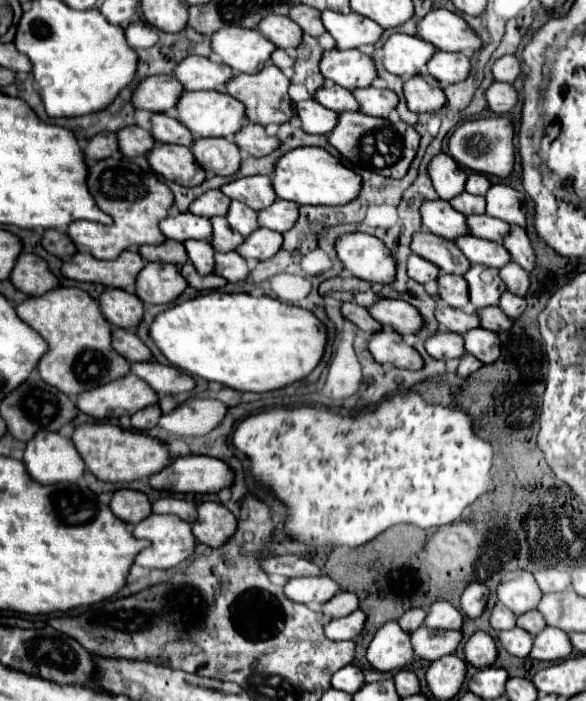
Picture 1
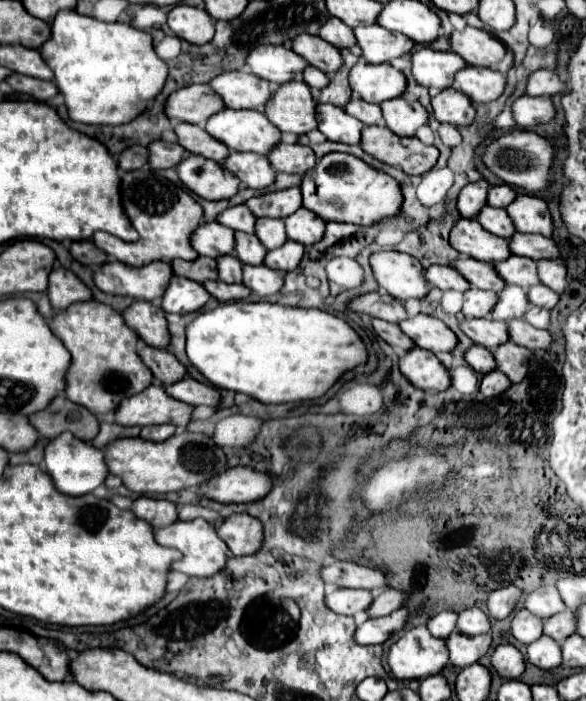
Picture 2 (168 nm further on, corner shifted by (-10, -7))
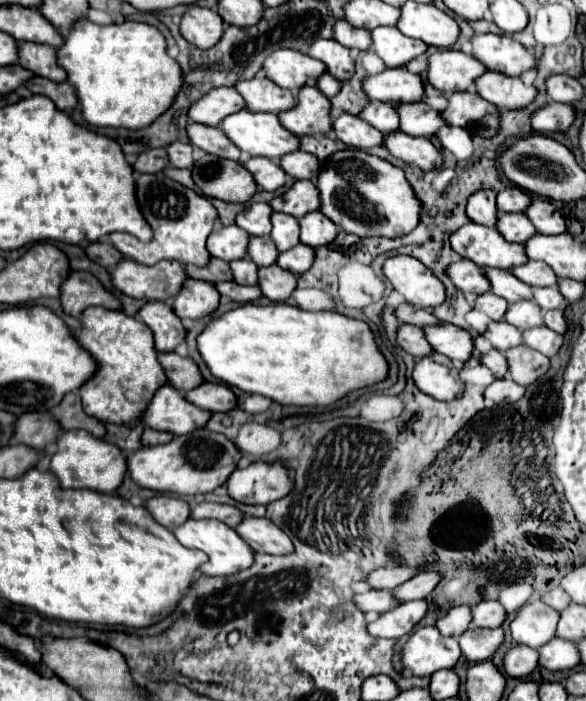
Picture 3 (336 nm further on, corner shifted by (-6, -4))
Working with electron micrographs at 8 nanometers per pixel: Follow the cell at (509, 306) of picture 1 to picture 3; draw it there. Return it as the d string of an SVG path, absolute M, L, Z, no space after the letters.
M554 309L554 311L546 311L544 313L544 323L546 323L546 327L548 329L552 329L552 331L556 331L556 333L566 333L566 321L564 321L564 315L562 315L562 311L558 311L558 309Z

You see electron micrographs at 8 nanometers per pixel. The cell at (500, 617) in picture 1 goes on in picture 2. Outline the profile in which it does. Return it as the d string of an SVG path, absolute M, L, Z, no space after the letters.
M522 608L516 612L516 616L512 620L512 636L520 644L532 644L534 640L538 640L542 636L542 624L544 624L544 620L540 616L534 616L526 608Z

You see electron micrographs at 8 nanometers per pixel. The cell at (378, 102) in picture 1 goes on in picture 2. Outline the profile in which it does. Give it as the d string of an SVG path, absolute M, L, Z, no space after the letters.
M394 98L382 102L380 108L384 112L386 126L398 136L414 136L420 126L428 124L428 112L420 102Z

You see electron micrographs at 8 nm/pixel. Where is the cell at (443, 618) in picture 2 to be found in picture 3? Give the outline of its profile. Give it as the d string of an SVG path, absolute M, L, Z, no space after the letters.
M452 607L442 619L438 619L436 627L446 637L460 637L470 623L470 607Z

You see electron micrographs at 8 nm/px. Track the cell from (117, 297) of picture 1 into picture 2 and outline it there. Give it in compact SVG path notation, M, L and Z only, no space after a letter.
M134 302L124 310L122 316L126 324L134 328L148 346L166 348L170 344L166 312L154 302Z

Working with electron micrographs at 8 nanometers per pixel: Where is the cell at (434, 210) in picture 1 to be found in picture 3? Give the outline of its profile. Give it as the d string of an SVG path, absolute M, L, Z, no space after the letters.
M466 223L450 235L450 245L462 257L474 261L478 267L502 267L522 265L528 261L520 243L506 241L494 227L478 223Z

